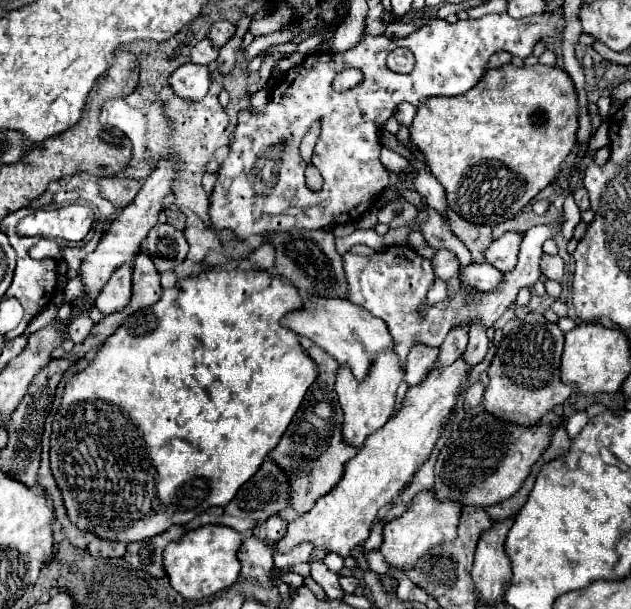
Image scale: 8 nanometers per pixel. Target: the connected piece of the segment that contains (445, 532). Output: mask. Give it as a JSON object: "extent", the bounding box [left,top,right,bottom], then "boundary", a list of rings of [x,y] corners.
{"extent":[380,492,462,570],"boundary":[[[432,492],[418,494],[412,500],[408,512],[384,526],[384,540],[380,552],[386,558],[386,562],[398,570],[412,568],[424,554],[428,554],[428,550],[432,550],[432,546],[456,538],[460,508],[462,506],[458,502],[438,502]]]}

